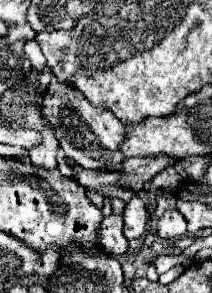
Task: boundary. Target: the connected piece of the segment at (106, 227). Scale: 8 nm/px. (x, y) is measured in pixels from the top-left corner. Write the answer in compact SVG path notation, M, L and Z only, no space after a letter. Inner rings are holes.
M112 213L110 217L104 217L100 223L100 247L106 253L122 255L128 251L128 239L124 237L124 215Z

